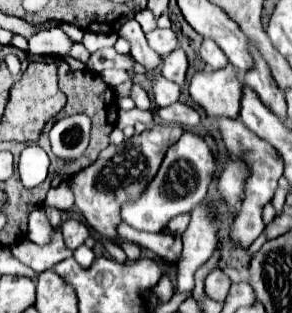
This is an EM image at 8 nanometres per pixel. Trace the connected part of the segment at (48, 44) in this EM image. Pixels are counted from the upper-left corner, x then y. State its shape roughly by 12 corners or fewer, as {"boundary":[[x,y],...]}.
{"boundary":[[61,29],[31,35],[29,55],[65,55],[71,39]]}

